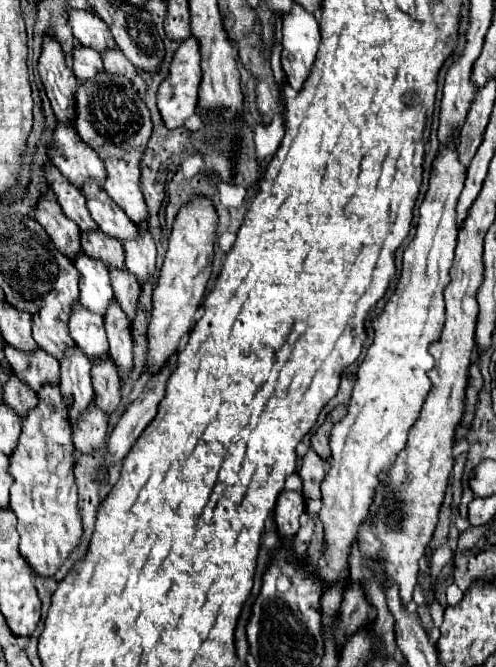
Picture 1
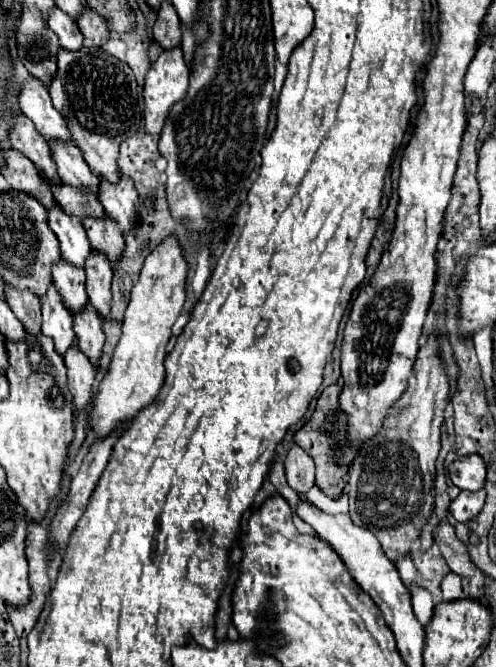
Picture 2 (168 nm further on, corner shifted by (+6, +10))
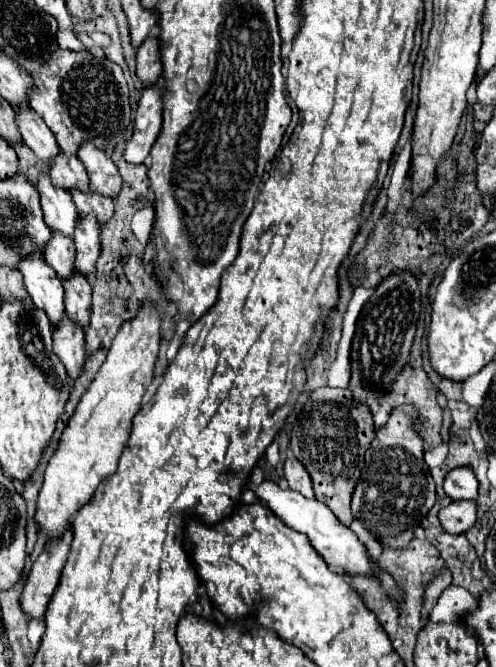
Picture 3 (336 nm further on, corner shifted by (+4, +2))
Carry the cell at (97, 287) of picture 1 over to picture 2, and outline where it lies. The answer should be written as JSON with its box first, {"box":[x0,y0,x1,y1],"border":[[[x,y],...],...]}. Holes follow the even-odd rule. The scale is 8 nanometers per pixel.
{"box":[47,206,91,268],"border":[[[57,206],[49,210],[47,224],[55,232],[61,244],[61,256],[71,264],[83,268],[91,250],[81,220],[73,220],[73,216],[65,216],[65,212],[61,212],[61,206]]]}

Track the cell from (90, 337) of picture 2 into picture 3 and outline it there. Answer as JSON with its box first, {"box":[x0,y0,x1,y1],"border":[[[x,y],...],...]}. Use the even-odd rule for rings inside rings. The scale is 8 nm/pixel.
{"box":[63,274,91,328],"border":[[[75,274],[75,280],[67,280],[63,288],[67,296],[67,316],[81,328],[87,328],[91,318],[91,286],[83,276]]]}

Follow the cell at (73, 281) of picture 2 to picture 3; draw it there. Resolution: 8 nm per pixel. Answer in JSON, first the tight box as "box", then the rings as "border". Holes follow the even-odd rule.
{"box":[43,232,75,280],"border":[[[53,232],[51,244],[47,244],[47,252],[43,252],[43,258],[57,272],[57,276],[61,280],[67,280],[75,274],[75,246],[73,246],[73,240],[67,240],[65,236],[55,236],[55,232]]]}

